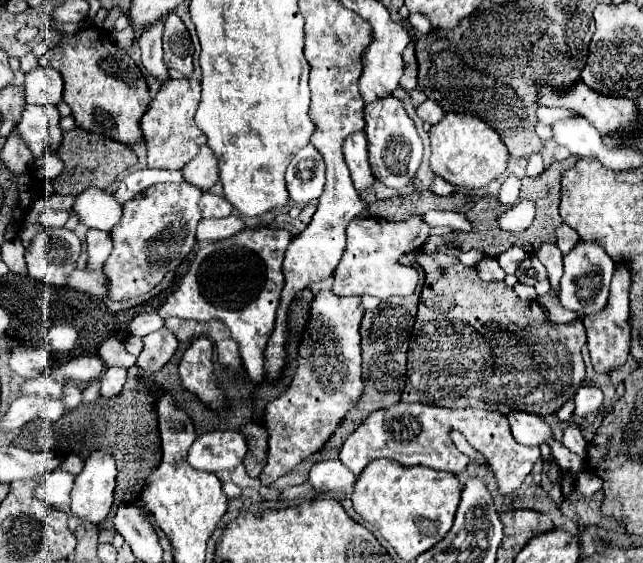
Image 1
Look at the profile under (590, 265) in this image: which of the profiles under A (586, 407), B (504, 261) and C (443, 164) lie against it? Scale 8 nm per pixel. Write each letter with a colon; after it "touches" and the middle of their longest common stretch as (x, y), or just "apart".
A: apart
B: apart
C: apart

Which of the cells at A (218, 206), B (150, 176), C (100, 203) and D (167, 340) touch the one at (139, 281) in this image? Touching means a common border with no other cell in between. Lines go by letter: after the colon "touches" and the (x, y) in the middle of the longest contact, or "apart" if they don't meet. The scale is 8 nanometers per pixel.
A: touches (198, 205)
B: touches (153, 185)
C: touches (118, 220)
D: apart

